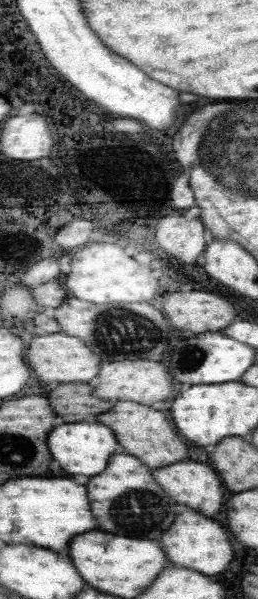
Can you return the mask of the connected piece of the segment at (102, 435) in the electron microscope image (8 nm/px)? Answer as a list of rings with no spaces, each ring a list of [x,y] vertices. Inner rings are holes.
[[[63,423],[53,429],[53,435],[49,435],[49,451],[53,451],[55,467],[63,467],[71,475],[87,475],[93,477],[97,473],[107,470],[109,459],[115,453],[123,453],[121,445],[115,439],[115,433],[105,427],[103,423]]]

